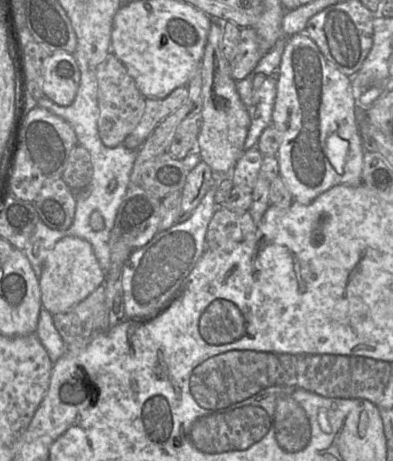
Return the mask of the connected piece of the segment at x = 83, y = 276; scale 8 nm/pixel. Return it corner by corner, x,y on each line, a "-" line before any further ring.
78,237
60,239
46,257
39,280
42,307
52,315
65,313
104,285
106,273
102,270
89,242

